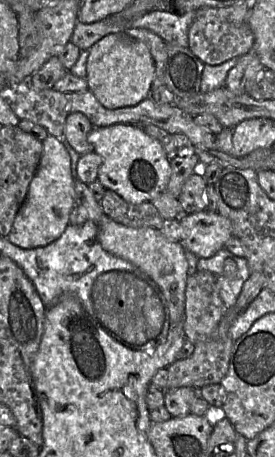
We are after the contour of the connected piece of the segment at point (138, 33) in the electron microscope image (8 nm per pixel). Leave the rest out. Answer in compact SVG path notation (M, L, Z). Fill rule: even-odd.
M130 27L126 33L133 39L144 42L152 55L155 64L155 78L152 90L165 85L165 66L168 59L167 42L159 35L145 28Z

